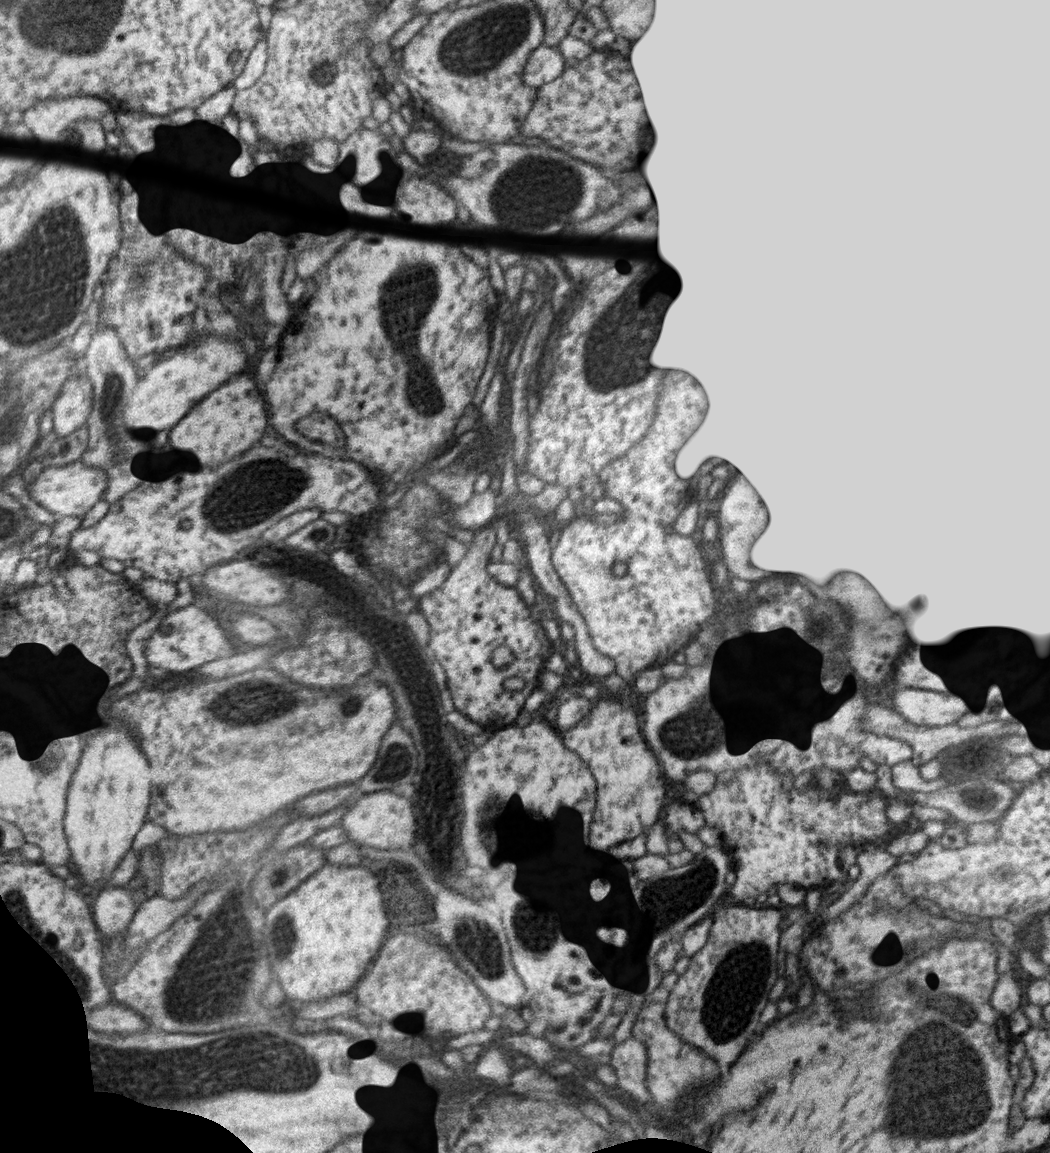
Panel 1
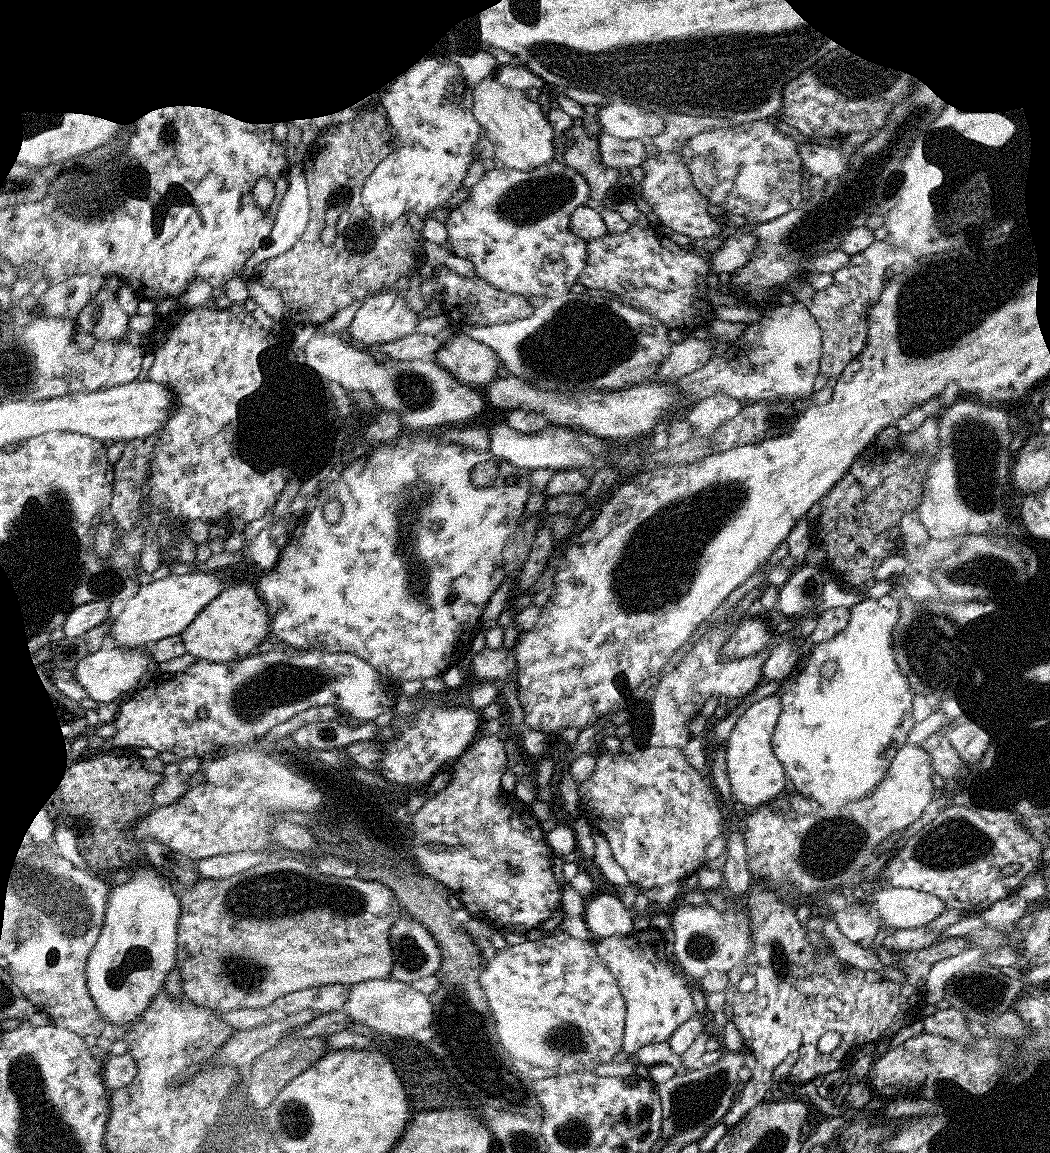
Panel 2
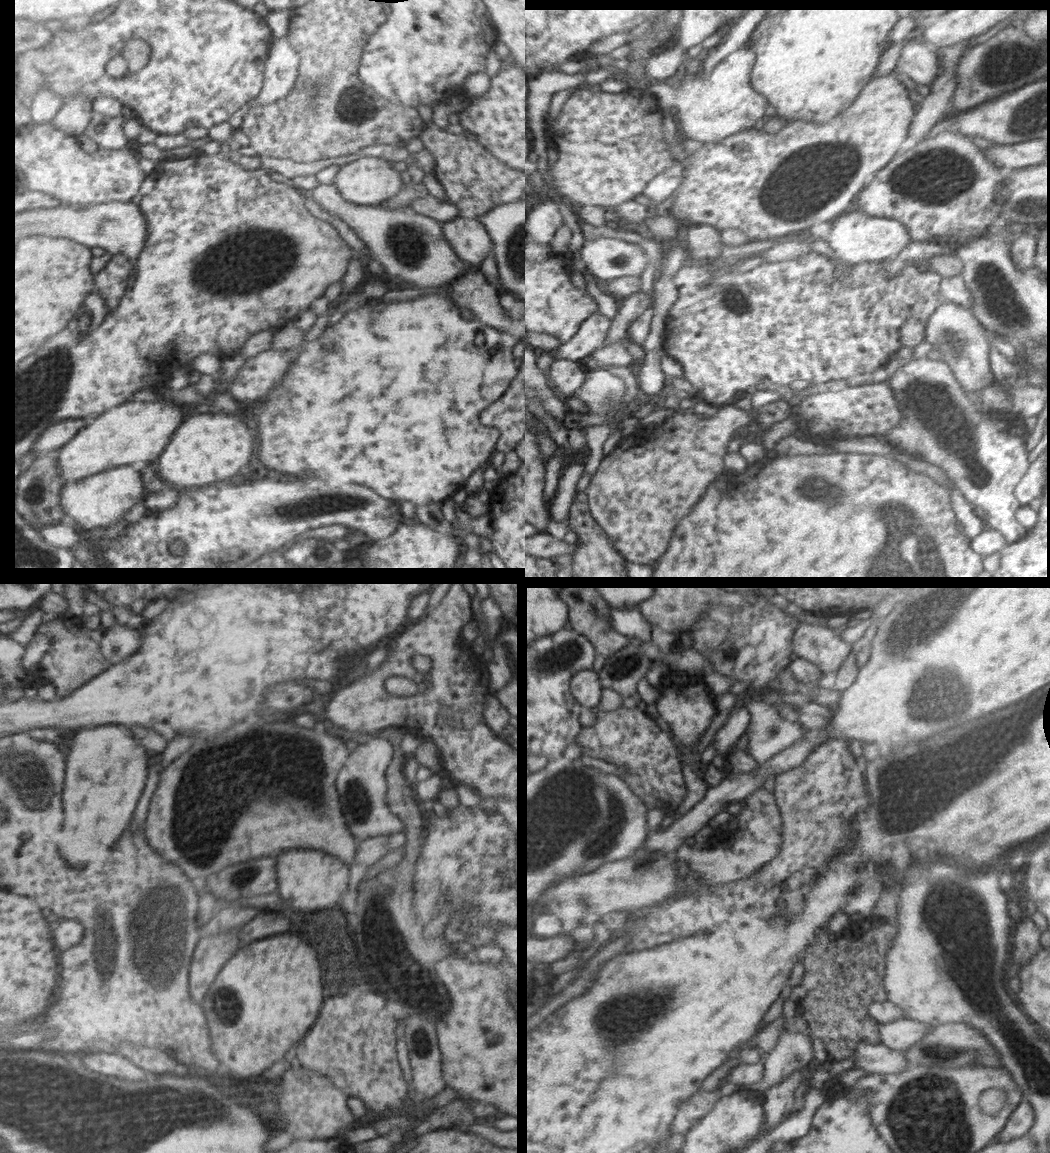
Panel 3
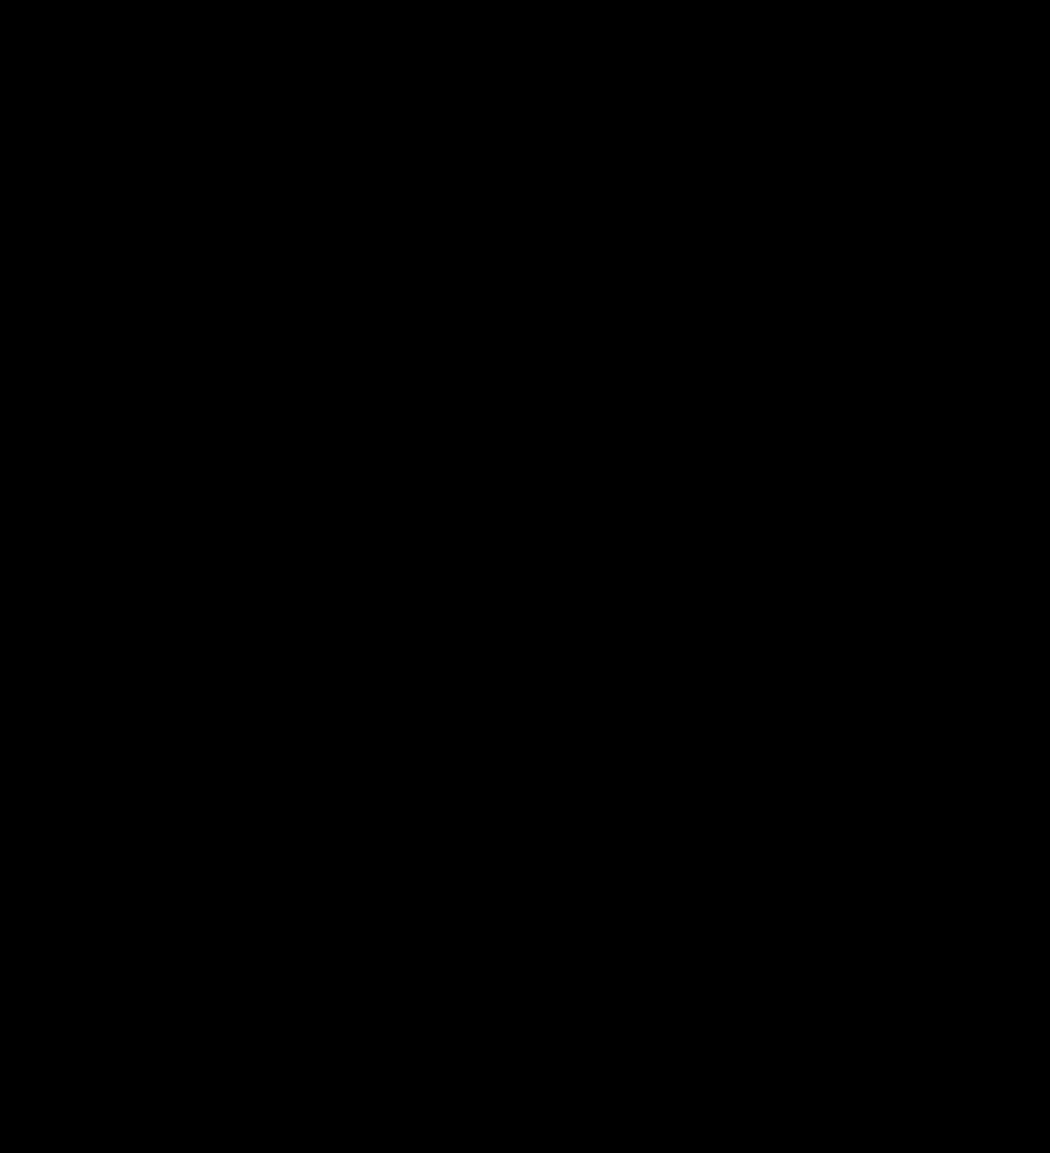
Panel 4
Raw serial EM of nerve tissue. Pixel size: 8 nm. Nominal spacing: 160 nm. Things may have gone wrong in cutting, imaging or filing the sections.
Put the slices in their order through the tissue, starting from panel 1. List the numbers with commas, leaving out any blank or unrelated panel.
1, 2, 3

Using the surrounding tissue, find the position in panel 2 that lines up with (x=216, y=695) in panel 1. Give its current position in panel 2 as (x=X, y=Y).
(x=238, y=883)

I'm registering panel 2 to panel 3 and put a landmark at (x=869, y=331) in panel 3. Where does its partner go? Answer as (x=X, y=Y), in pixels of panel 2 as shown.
(x=902, y=989)

